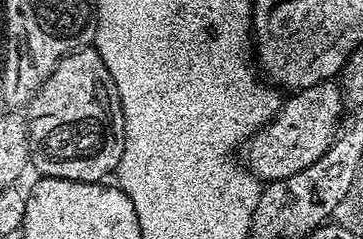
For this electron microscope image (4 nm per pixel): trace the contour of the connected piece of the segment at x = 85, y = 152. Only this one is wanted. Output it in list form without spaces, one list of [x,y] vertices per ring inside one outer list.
[[[83,48],[74,51],[72,54],[66,55],[58,61],[58,67],[52,71],[48,76],[48,80],[44,80],[44,84],[33,94],[28,102],[30,107],[30,114],[34,119],[29,119],[28,122],[28,162],[31,167],[35,166],[39,171],[39,175],[48,178],[63,178],[64,180],[72,180],[73,182],[102,182],[103,180],[115,173],[119,164],[122,162],[122,131],[119,123],[110,115],[110,106],[106,103],[106,93],[111,93],[112,83],[110,80],[110,73],[108,68],[104,64],[104,60],[98,54],[97,49],[94,48]]]

